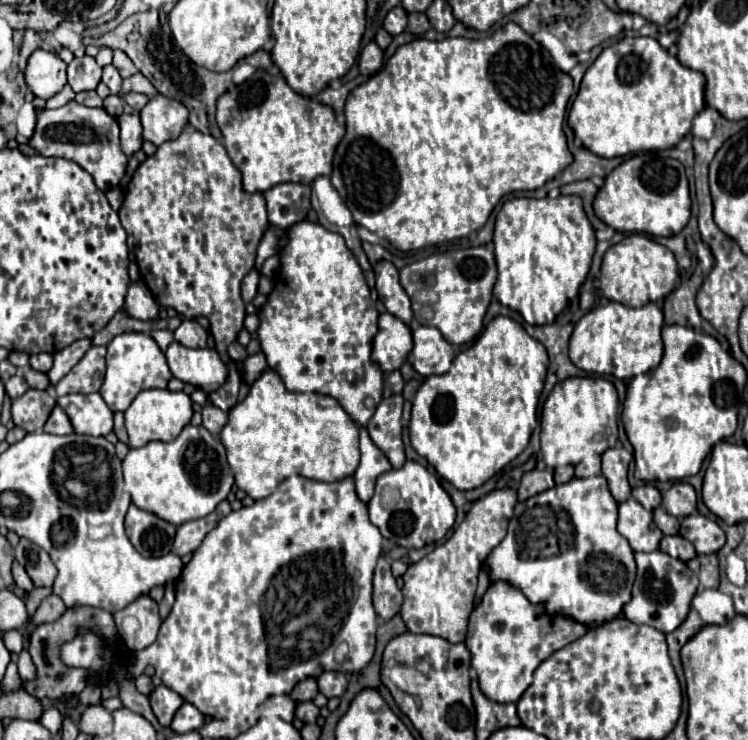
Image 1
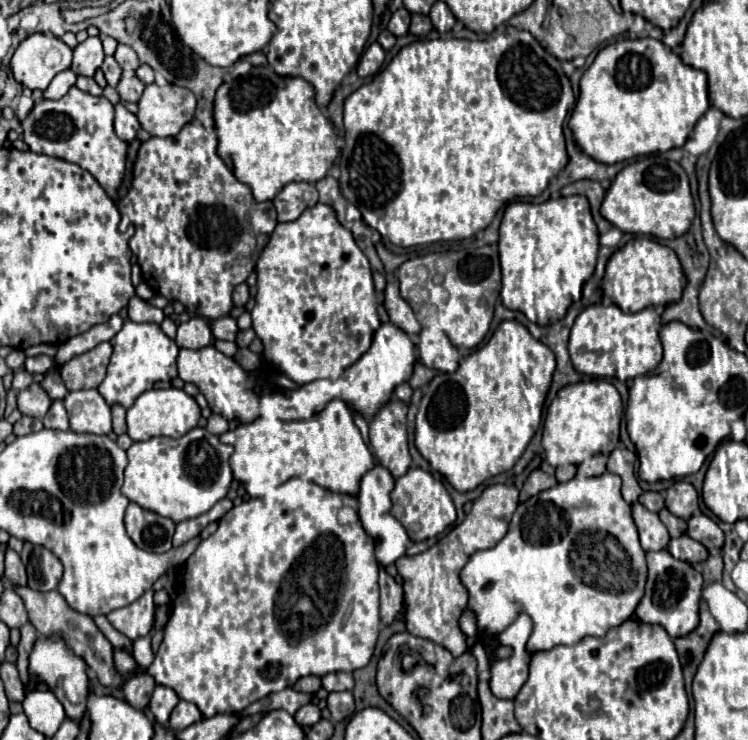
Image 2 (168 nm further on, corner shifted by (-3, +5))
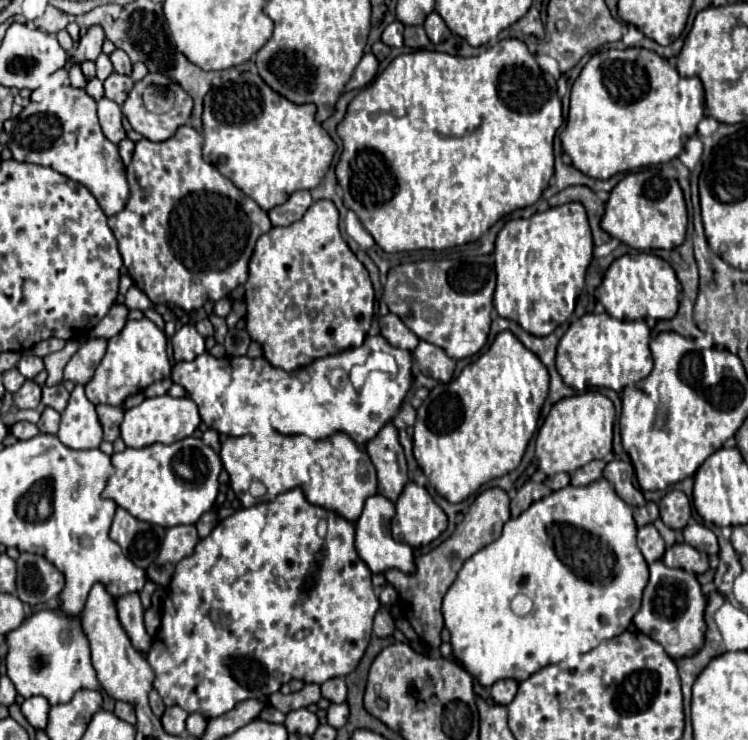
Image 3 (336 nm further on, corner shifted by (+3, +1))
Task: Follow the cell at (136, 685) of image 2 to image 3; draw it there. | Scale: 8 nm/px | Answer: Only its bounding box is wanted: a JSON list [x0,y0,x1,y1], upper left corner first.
[114,700,136,724]

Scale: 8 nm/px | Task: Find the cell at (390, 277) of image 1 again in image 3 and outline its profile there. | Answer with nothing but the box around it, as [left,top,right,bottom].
[380,312,418,350]

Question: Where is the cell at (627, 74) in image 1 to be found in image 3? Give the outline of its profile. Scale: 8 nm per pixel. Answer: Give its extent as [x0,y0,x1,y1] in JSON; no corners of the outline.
[560,48,704,178]

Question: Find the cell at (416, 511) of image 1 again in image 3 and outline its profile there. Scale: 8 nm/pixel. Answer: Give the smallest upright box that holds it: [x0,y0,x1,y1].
[390,482,448,548]

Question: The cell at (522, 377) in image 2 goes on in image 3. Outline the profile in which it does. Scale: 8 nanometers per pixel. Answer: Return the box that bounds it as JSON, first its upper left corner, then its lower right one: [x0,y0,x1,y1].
[412,330,548,502]

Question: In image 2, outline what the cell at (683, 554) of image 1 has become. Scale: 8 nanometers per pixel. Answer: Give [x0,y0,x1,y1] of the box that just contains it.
[668,534,708,564]

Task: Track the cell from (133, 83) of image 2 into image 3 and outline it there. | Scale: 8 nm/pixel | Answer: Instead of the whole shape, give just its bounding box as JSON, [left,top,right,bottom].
[104,72,134,106]

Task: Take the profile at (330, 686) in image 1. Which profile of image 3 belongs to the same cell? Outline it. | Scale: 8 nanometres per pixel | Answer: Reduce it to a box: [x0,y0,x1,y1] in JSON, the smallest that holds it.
[322,678,346,704]

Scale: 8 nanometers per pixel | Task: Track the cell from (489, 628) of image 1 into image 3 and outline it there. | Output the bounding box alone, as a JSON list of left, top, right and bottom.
[490,678,518,706]

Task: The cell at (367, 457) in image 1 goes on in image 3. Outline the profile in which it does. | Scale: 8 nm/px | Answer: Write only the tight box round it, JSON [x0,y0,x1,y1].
[356,494,414,574]

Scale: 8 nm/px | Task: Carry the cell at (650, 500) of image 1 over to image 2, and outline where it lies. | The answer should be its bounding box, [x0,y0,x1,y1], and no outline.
[640,492,665,513]

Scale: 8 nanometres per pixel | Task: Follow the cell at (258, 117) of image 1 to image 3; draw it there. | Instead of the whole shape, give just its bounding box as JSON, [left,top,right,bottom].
[204,72,336,212]

